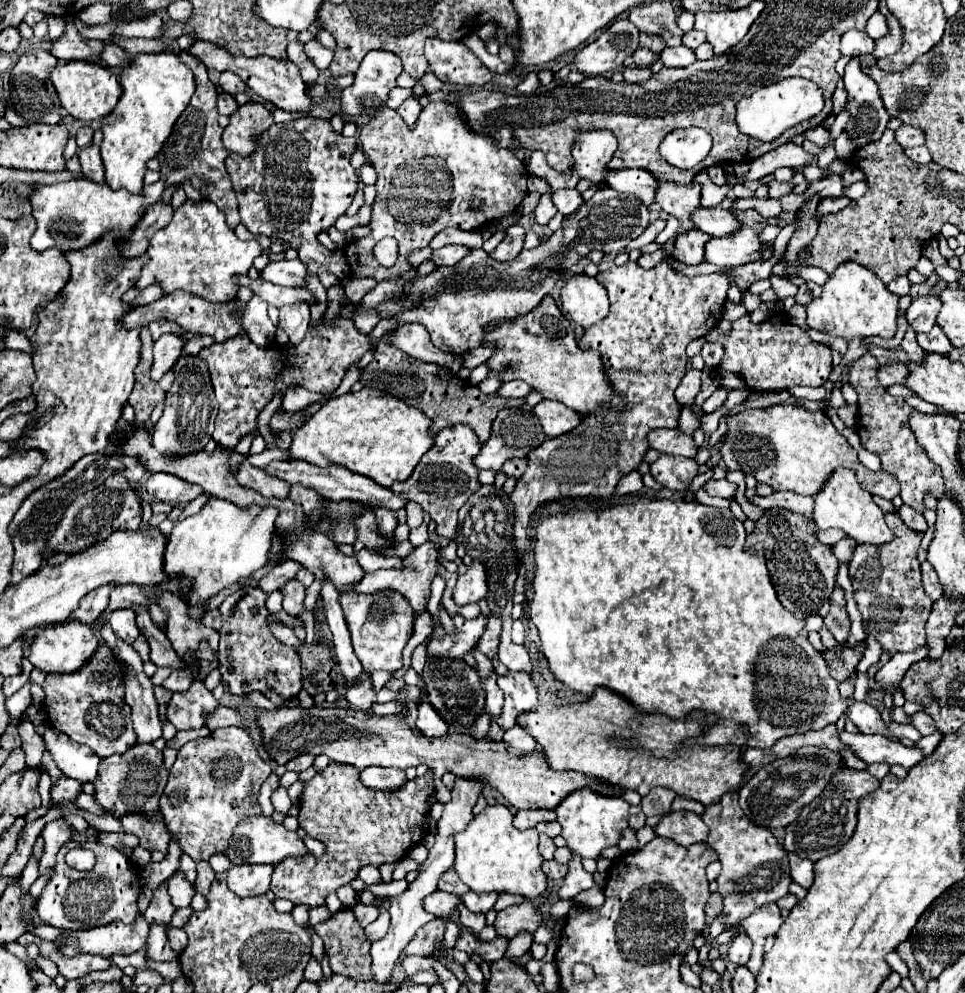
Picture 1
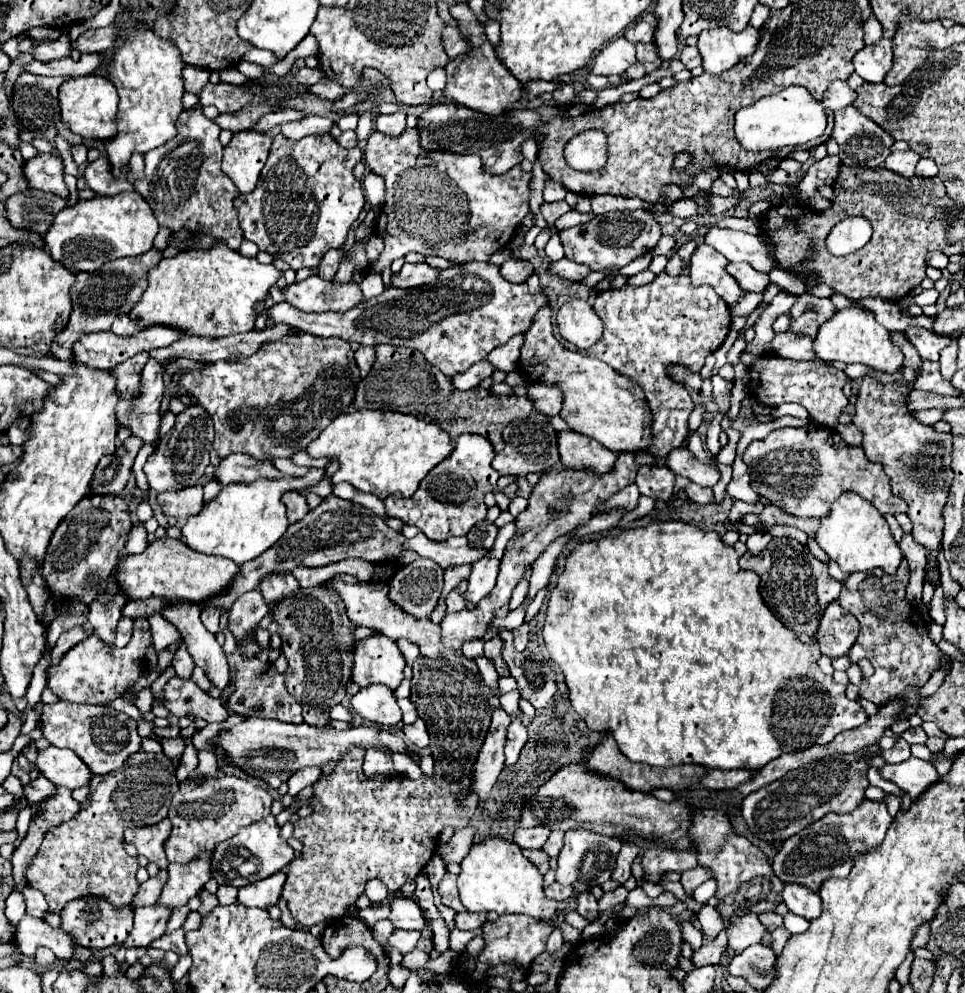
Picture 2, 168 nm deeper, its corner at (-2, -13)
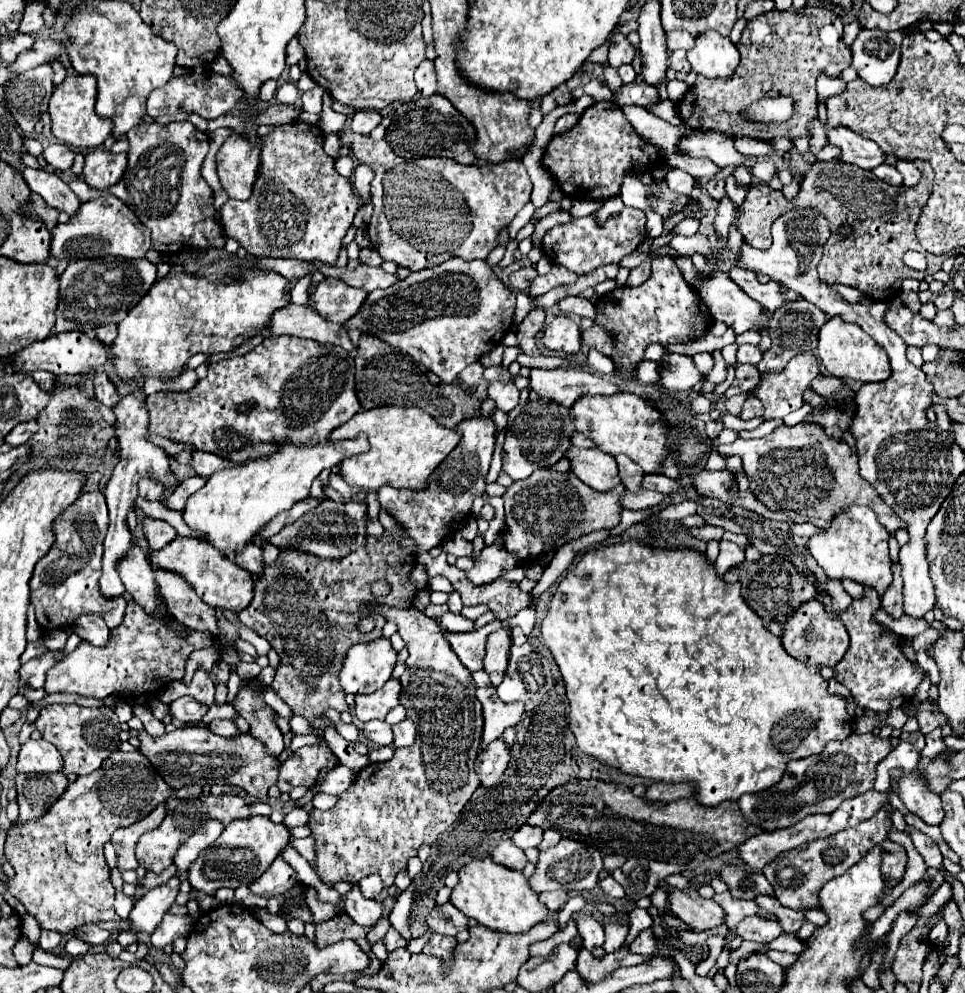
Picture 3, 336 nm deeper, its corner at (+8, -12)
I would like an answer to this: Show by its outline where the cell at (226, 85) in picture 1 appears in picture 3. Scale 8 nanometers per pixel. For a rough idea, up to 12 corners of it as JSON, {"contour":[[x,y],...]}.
{"contour":[[218,73],[172,77],[148,97],[148,115],[188,111],[204,119],[244,99]]}

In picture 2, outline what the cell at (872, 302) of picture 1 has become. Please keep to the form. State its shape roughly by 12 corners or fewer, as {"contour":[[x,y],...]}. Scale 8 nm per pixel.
{"contour":[[840,310],[814,350],[824,362],[858,362],[896,374],[902,352],[872,312]]}

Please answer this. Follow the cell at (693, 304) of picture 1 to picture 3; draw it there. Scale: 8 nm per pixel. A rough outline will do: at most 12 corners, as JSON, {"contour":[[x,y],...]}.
{"contour":[[674,255],[594,305],[582,343],[638,381],[652,343],[690,343],[712,315]]}

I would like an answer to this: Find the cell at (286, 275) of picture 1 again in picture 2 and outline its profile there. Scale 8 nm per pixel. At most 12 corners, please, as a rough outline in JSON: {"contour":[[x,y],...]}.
{"contour":[[316,274],[286,286],[302,312],[346,312],[364,300],[356,282]]}

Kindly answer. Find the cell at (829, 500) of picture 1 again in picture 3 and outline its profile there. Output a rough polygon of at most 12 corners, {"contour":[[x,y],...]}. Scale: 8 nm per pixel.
{"contour":[[850,505],[808,541],[830,579],[880,595],[892,583],[888,531]]}

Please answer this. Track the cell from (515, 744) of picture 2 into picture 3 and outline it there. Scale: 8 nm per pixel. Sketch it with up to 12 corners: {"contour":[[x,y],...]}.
{"contour":[[504,739],[492,741],[476,759],[484,787],[492,787],[510,763]]}

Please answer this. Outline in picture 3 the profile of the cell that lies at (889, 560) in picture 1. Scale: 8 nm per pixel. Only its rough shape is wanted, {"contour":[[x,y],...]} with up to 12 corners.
{"contour":[[864,587],[838,613],[850,647],[834,677],[876,713],[910,701],[922,681],[904,637],[874,619]]}

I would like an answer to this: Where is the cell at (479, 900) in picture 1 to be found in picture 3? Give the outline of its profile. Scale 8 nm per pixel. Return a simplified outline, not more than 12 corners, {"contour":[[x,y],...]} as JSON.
{"contour":[[452,903],[426,917],[428,929],[456,935],[468,929],[468,917]]}

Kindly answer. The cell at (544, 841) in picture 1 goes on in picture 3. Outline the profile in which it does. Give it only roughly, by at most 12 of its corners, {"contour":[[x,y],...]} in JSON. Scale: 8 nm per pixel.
{"contour":[[512,841],[494,849],[496,863],[522,871],[524,851]]}

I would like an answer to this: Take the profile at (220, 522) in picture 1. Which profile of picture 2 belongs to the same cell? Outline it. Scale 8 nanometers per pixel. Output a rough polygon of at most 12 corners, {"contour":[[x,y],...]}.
{"contour":[[302,478],[226,484],[184,524],[182,540],[238,566],[286,532]]}

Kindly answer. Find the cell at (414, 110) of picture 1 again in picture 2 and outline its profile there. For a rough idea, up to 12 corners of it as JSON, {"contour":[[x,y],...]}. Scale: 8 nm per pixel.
{"contour":[[382,114],[376,130],[400,136],[406,130],[406,114]]}

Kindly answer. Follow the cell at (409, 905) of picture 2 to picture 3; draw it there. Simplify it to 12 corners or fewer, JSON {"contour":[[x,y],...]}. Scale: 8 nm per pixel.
{"contour":[[354,885],[344,911],[364,927],[384,915],[384,903],[364,899]]}

